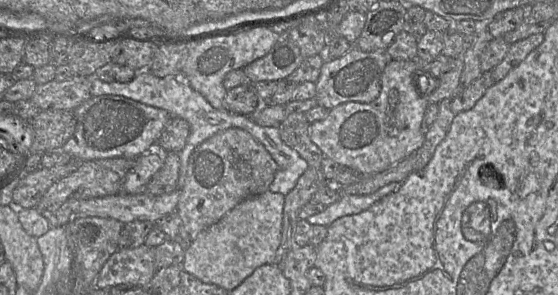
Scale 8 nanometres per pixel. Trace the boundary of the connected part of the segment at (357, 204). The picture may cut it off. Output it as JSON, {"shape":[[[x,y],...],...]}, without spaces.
{"shape":[[[390,183],[366,195],[346,194],[317,214],[307,218],[313,225],[329,226],[340,217],[358,214],[396,190],[400,183]]]}

